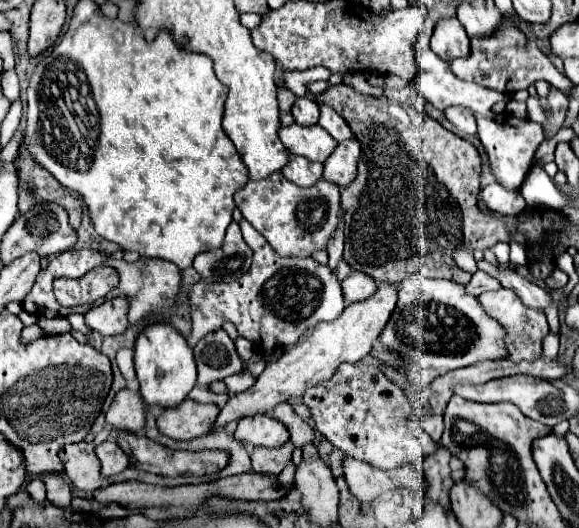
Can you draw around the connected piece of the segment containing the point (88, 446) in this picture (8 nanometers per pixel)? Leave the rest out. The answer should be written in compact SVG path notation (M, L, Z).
M81 441L65 445L59 453L59 459L63 461L65 473L75 489L91 493L101 487L101 471L93 443Z

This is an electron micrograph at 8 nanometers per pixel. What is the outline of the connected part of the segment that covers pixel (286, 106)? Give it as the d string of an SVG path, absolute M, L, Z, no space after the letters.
M281 87L281 89L279 89L277 99L279 99L279 109L281 109L281 113L290 112L296 101L296 97L293 92L286 87Z

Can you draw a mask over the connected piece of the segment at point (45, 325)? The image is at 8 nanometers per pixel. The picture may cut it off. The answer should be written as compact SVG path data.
M57 317L57 319L39 319L37 321L39 327L45 331L45 333L69 333L71 331L71 325L65 317Z

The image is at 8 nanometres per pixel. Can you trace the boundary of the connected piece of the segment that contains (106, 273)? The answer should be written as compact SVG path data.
M95 267L89 275L79 279L57 277L53 281L55 297L63 307L75 307L83 303L93 303L103 299L109 291L113 291L119 283L119 273L113 267Z

